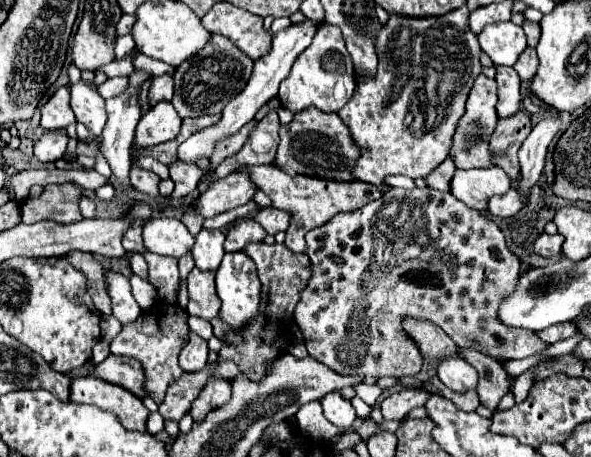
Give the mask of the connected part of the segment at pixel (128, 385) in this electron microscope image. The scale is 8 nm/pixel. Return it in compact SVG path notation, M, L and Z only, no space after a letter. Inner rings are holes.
M110 355L106 361L102 361L102 363L92 367L90 377L104 379L108 383L120 385L120 387L132 391L138 397L146 395L144 387L142 387L142 381L144 381L142 365L136 359L130 359L130 357Z

